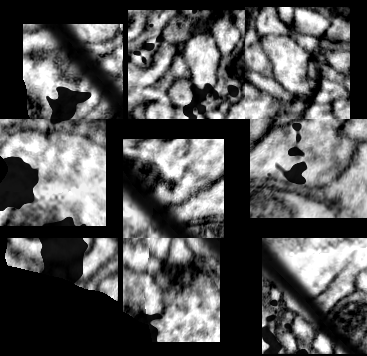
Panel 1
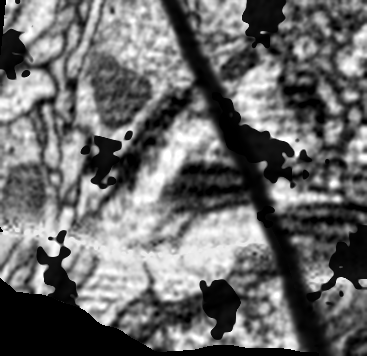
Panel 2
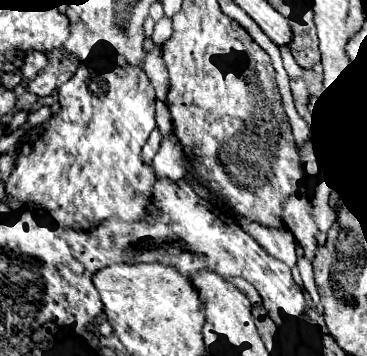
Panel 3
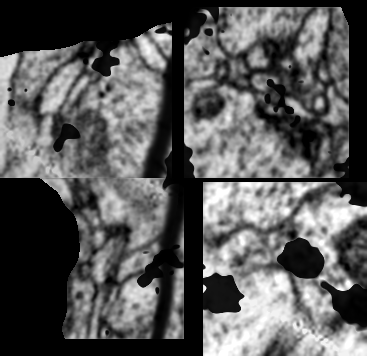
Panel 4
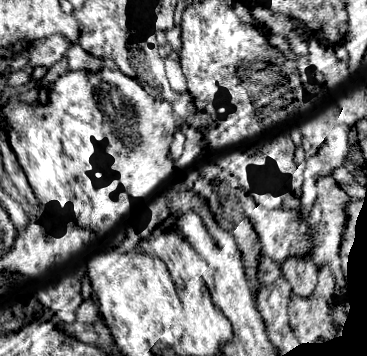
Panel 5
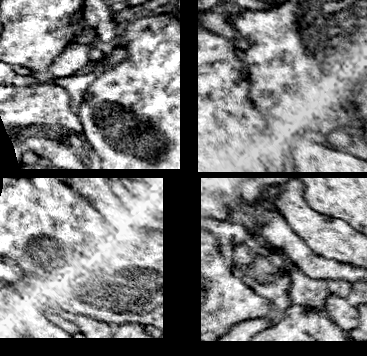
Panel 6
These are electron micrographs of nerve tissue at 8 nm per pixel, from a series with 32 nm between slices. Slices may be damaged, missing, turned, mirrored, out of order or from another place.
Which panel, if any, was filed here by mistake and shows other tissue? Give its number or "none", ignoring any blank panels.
1

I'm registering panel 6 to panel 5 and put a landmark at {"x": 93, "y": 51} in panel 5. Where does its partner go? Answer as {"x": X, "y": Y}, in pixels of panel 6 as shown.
{"x": 64, "y": 95}

